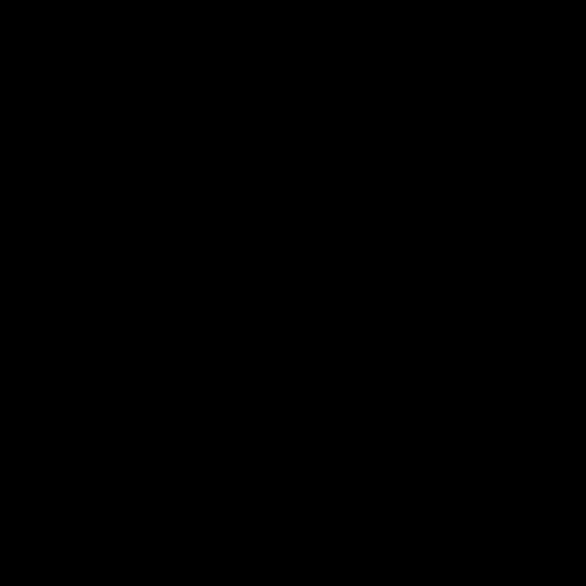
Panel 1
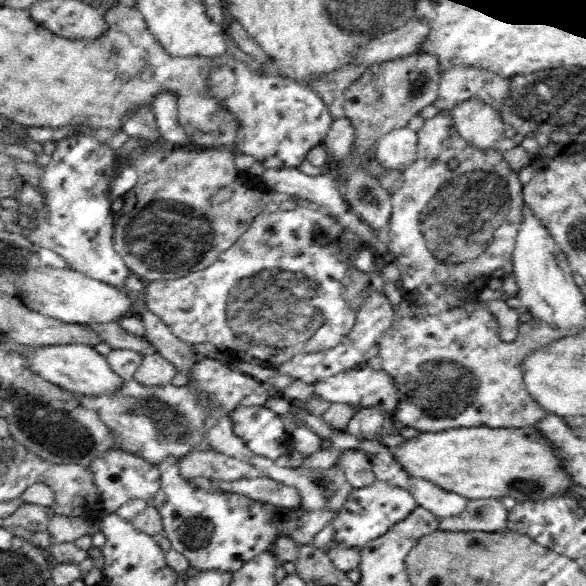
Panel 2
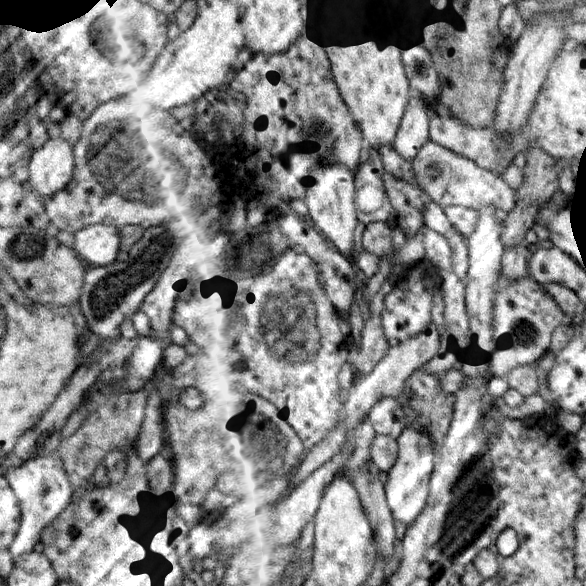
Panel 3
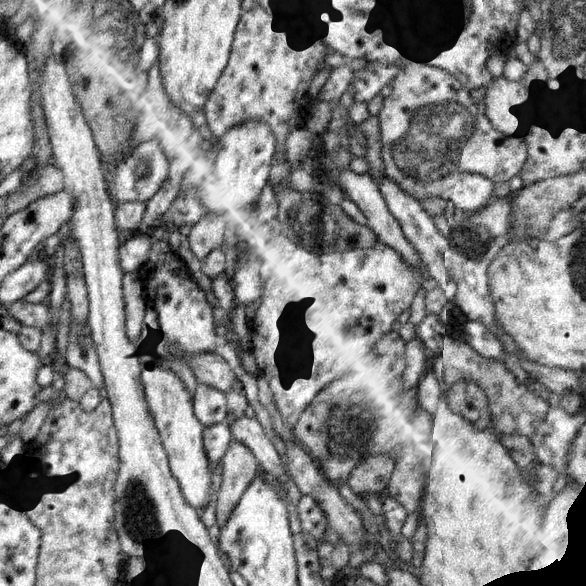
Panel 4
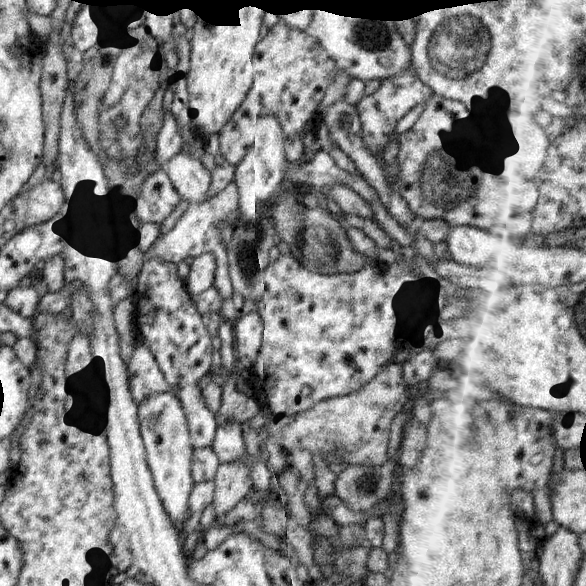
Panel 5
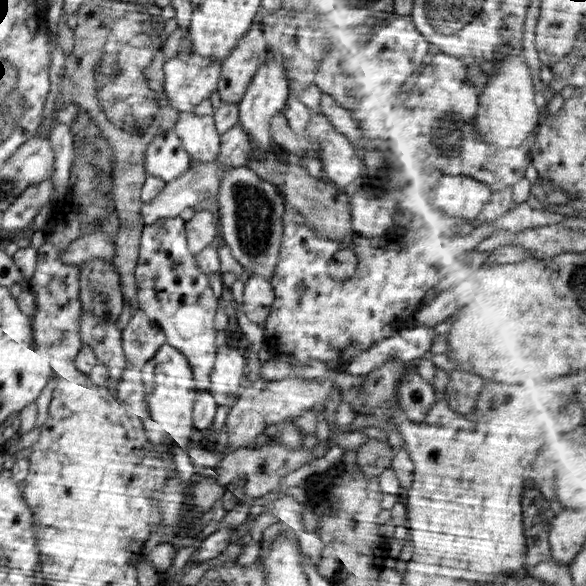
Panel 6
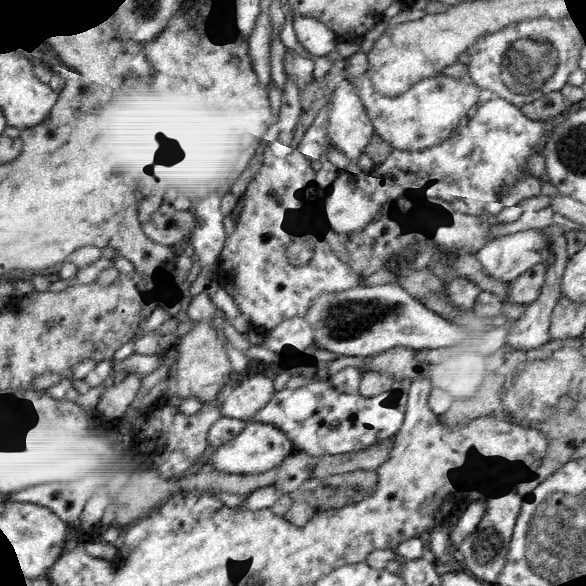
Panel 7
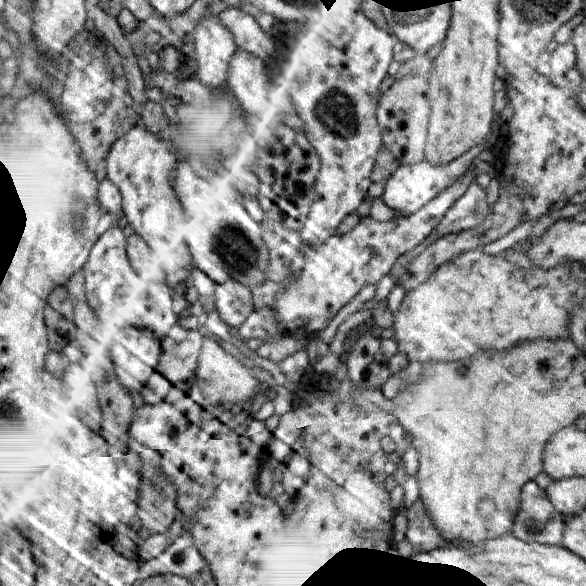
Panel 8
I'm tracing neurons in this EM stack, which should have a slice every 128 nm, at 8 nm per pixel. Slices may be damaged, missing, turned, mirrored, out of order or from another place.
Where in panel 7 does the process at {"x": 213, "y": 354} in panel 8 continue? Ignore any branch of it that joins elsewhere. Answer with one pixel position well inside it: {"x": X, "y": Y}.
{"x": 201, "y": 368}

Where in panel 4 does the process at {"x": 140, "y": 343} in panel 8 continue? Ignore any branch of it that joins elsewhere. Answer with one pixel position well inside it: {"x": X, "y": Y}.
{"x": 172, "y": 406}

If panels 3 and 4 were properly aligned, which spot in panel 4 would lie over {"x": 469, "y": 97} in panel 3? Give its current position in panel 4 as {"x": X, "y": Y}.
{"x": 110, "y": 99}

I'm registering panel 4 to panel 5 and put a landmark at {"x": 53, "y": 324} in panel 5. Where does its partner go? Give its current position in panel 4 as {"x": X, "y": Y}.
{"x": 50, "y": 303}

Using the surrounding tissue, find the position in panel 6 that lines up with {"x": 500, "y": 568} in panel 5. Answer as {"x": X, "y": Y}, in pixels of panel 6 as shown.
{"x": 513, "y": 556}

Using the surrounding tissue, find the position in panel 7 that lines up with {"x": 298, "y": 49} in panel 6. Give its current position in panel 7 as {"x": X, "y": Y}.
{"x": 519, "y": 216}

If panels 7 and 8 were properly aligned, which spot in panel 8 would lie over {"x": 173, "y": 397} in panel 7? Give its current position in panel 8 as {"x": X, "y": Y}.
{"x": 218, "y": 429}

